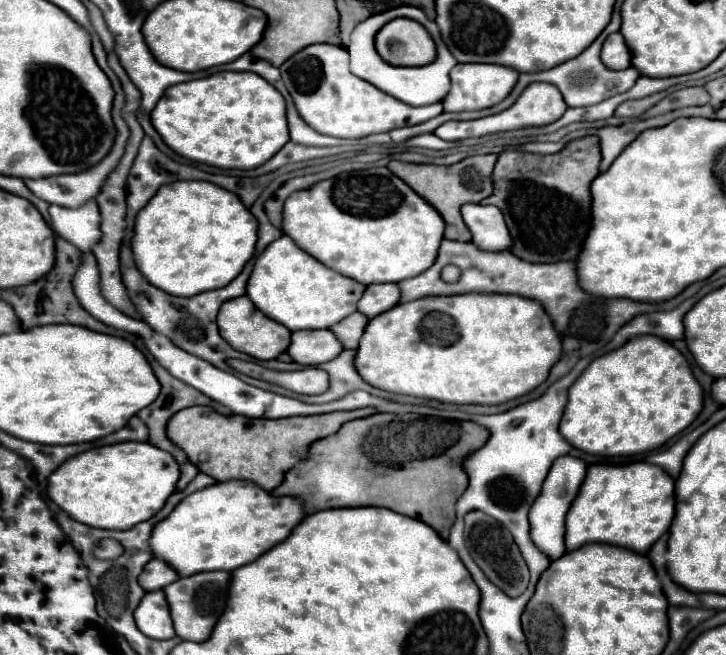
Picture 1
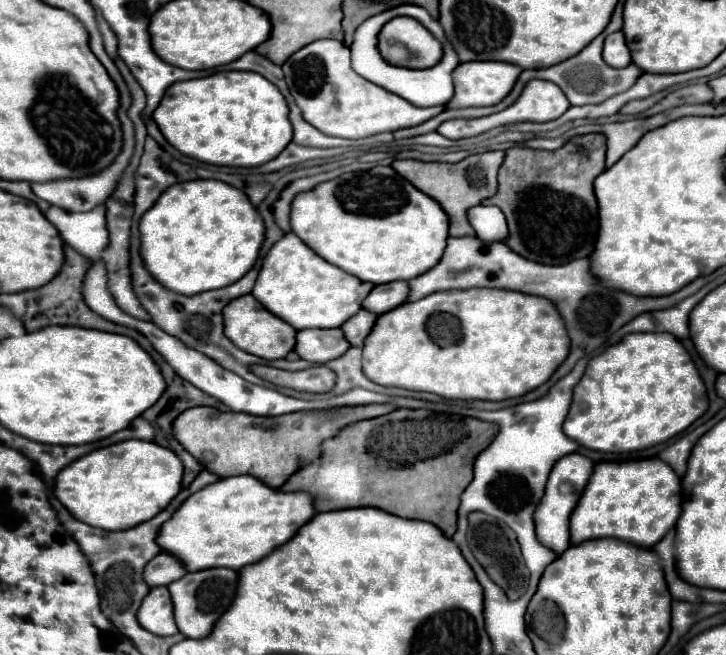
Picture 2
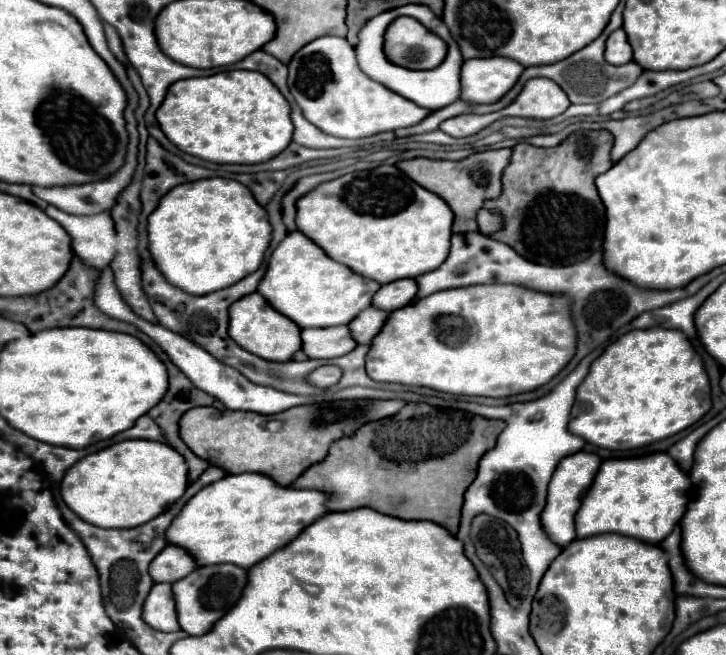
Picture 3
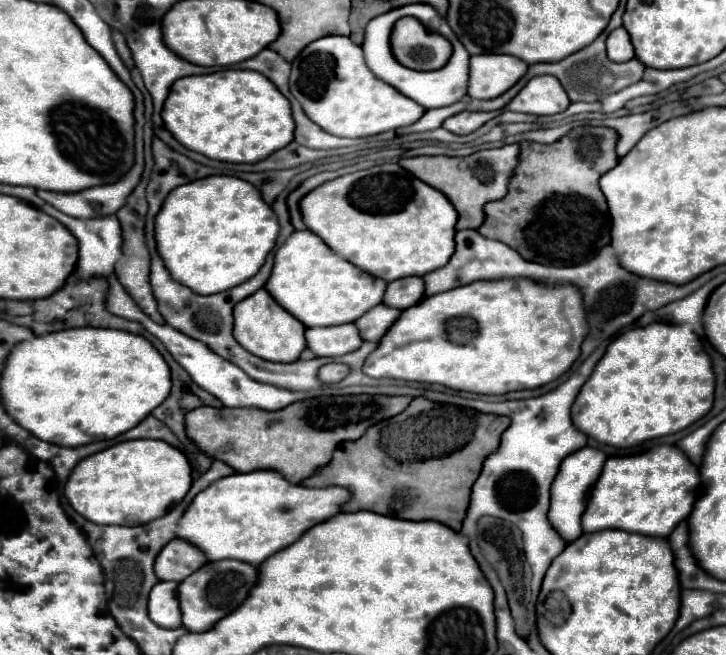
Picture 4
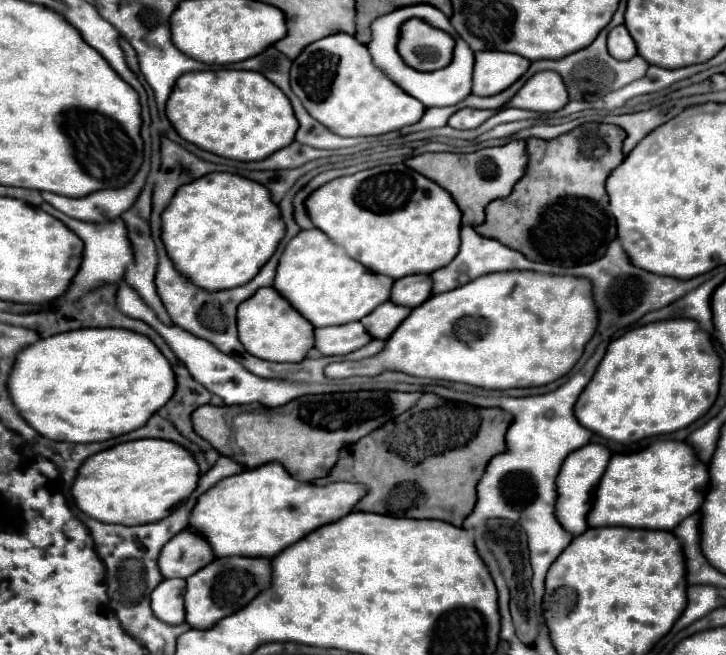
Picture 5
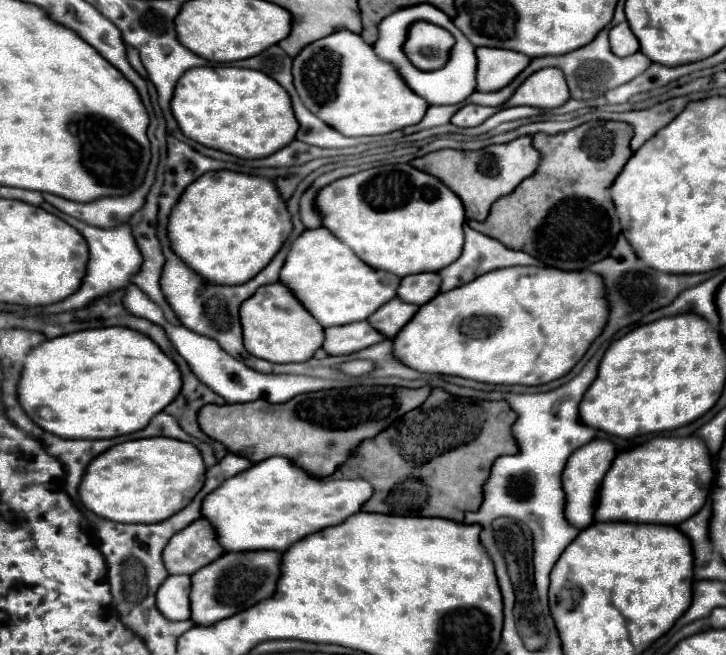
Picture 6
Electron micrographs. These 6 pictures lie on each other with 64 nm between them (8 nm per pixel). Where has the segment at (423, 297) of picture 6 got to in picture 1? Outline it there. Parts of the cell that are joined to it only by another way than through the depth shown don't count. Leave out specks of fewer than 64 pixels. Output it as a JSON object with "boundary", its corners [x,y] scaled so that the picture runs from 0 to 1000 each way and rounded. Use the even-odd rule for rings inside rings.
{"boundary":[[[510,434],[501,443],[501,452],[490,464],[493,476],[504,485],[515,485],[540,467],[545,467],[545,455],[551,452],[551,443],[545,443],[545,434]]]}

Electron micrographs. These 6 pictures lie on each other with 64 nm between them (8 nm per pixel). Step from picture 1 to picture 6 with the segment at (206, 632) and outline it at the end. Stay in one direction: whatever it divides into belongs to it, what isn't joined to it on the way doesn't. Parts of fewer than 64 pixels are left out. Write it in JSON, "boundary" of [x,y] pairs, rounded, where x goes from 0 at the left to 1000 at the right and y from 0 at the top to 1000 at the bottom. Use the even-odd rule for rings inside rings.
{"boundary":[[[317,843],[317,846],[306,846],[298,858],[275,867],[270,876],[264,876],[262,947],[273,956],[292,956],[300,947],[322,940],[350,925],[353,919],[375,910],[380,898],[380,885],[386,879],[383,870],[386,849],[388,849],[386,843]]]}

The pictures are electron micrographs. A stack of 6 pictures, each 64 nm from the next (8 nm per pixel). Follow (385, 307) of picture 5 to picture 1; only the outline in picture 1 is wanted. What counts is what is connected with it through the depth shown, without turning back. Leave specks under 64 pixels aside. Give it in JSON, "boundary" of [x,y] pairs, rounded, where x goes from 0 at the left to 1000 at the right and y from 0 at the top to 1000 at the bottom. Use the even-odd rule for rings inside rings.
{"boundary":[[[488,476],[479,485],[474,485],[471,492],[466,492],[463,498],[457,498],[455,504],[463,510],[463,516],[468,519],[468,525],[474,531],[490,531],[504,492],[507,492],[507,485],[501,485],[496,476]]]}

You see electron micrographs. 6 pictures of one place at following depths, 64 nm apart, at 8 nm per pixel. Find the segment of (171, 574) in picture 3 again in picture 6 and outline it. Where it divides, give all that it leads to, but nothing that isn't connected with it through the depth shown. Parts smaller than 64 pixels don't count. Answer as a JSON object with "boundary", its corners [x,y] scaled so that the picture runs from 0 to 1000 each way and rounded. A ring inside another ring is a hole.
{"boundary":[[[270,794],[237,818],[223,843],[231,876],[267,876],[278,864],[295,858],[309,843],[298,827],[295,809],[284,794]]]}

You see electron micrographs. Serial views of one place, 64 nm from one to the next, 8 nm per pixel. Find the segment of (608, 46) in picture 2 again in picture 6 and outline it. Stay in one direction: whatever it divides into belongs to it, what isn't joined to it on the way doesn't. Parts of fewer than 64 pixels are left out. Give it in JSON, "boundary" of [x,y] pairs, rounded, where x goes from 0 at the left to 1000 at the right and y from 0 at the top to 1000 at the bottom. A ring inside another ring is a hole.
{"boundary":[[[857,34],[857,37],[851,37],[851,40],[846,40],[840,46],[840,73],[854,89],[879,79],[876,55],[871,55],[871,46],[868,46],[868,40],[862,34]]]}

